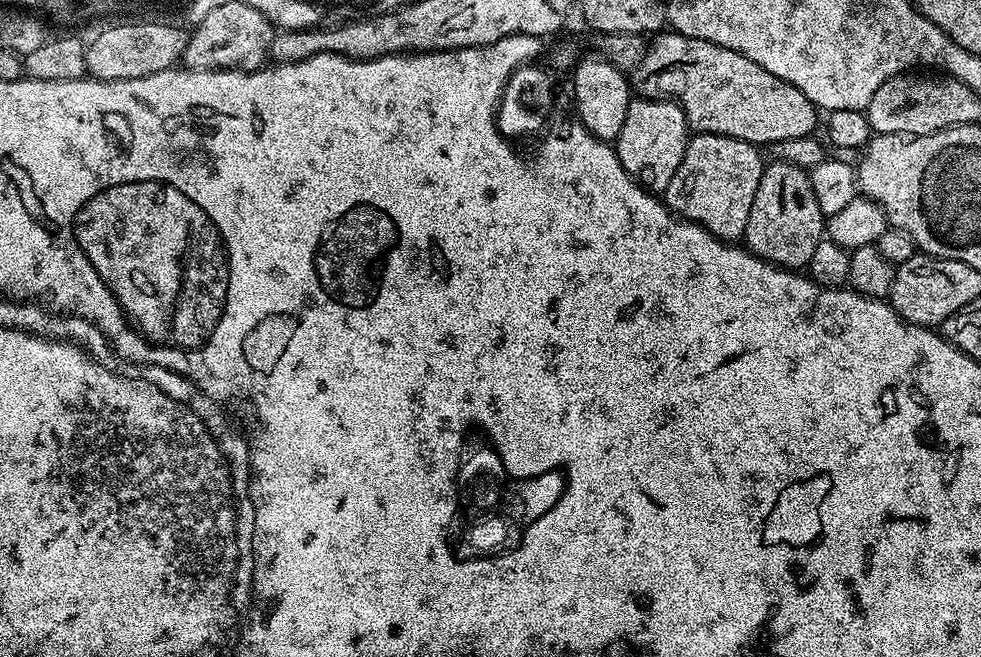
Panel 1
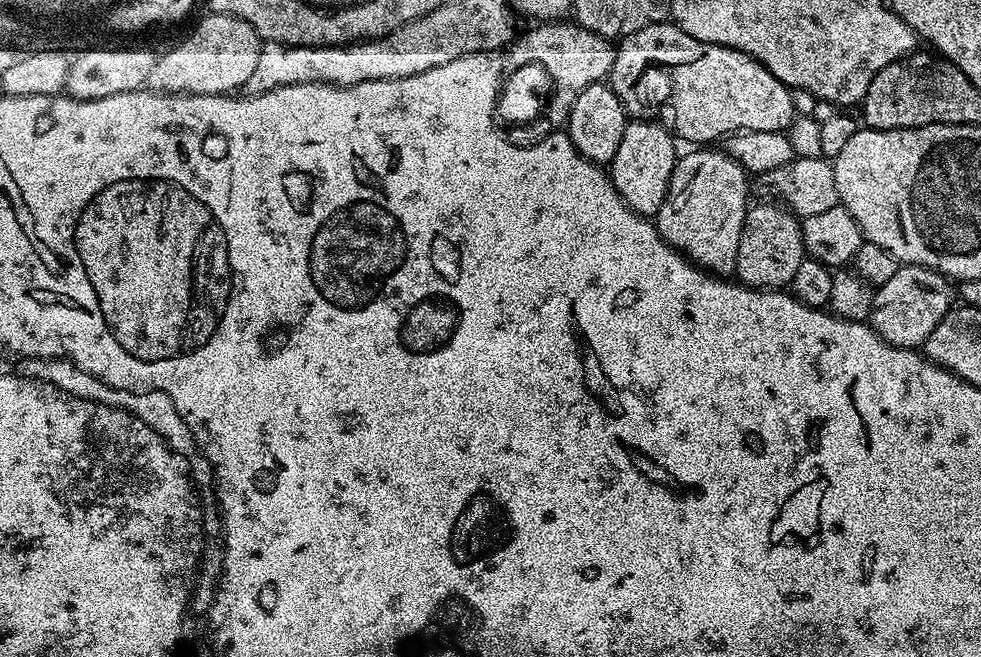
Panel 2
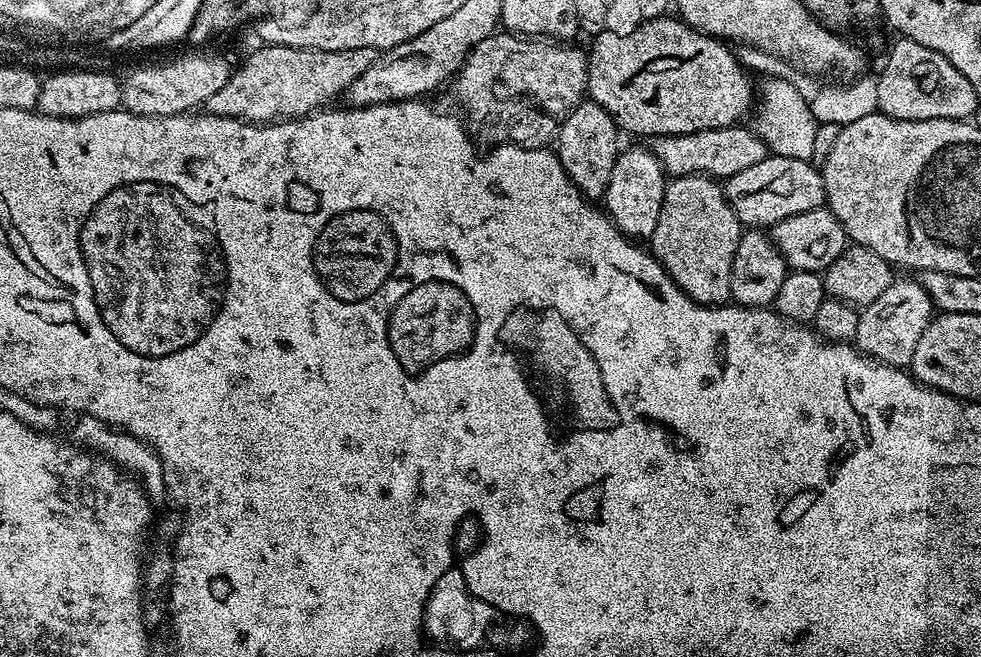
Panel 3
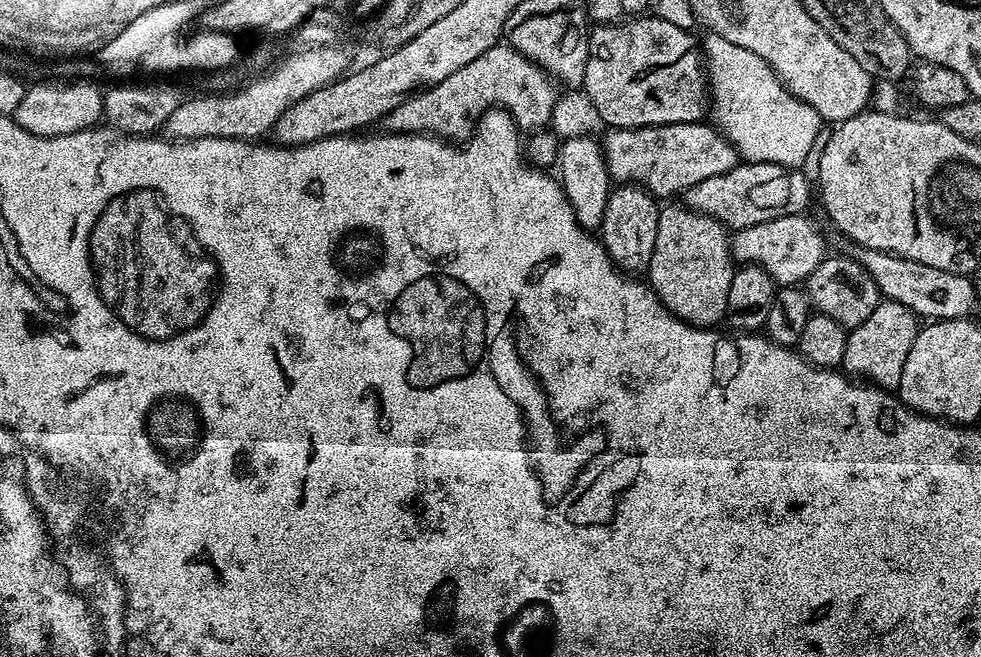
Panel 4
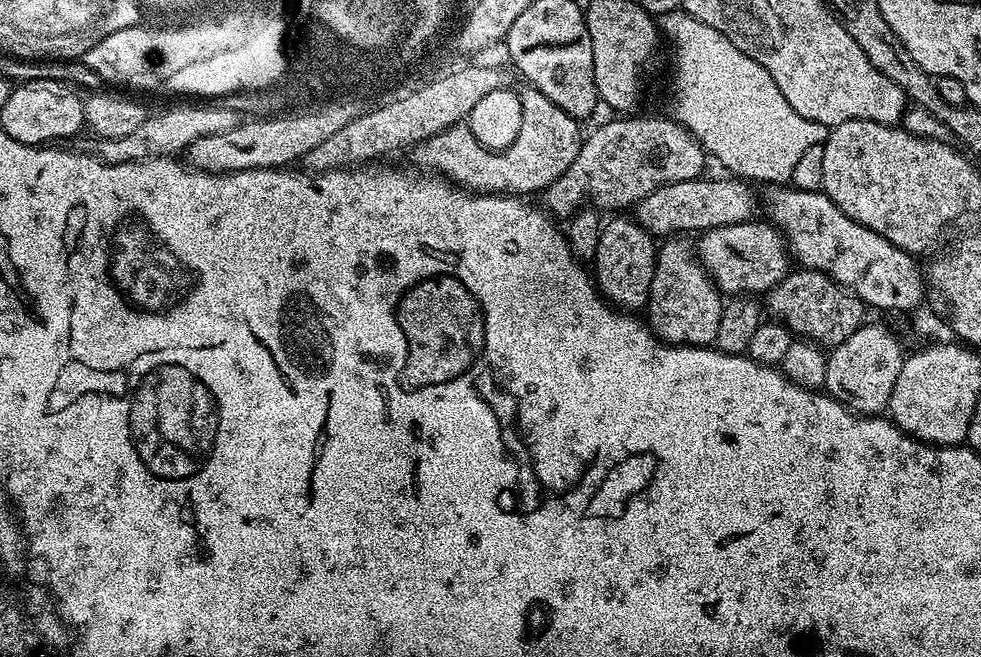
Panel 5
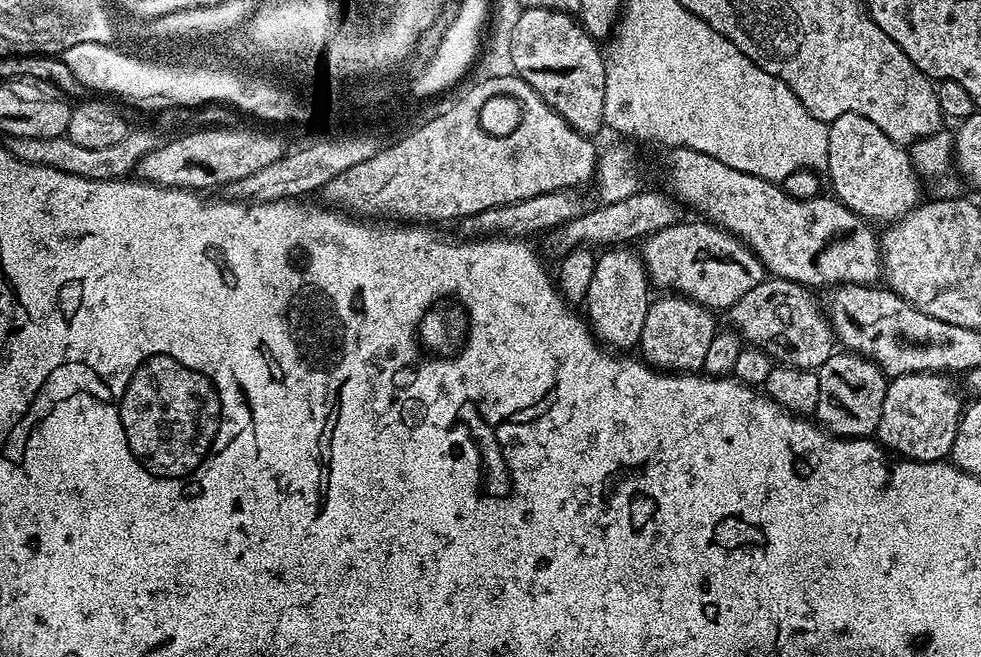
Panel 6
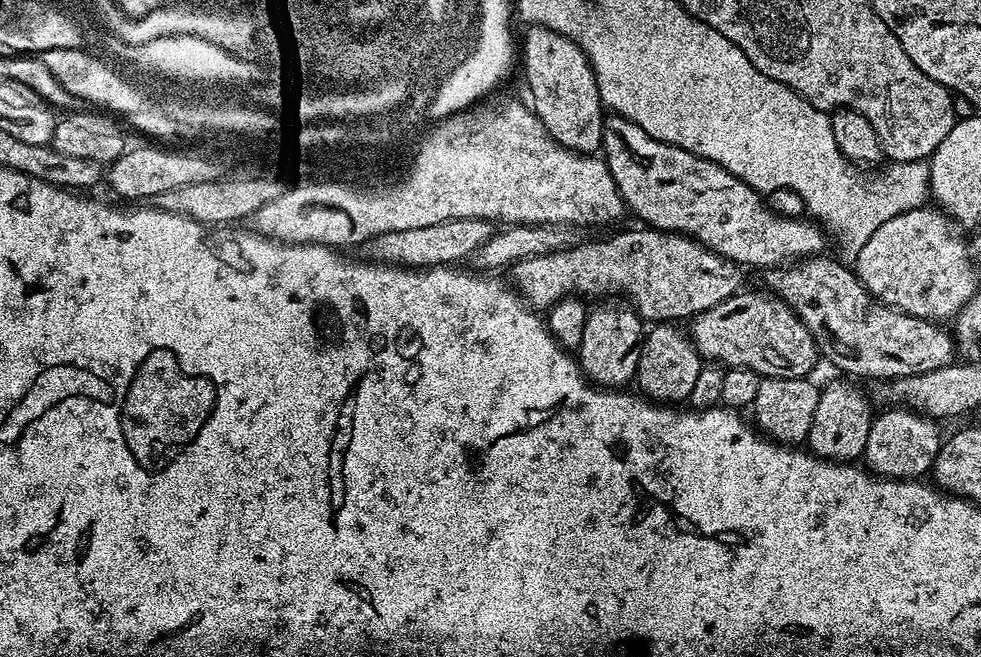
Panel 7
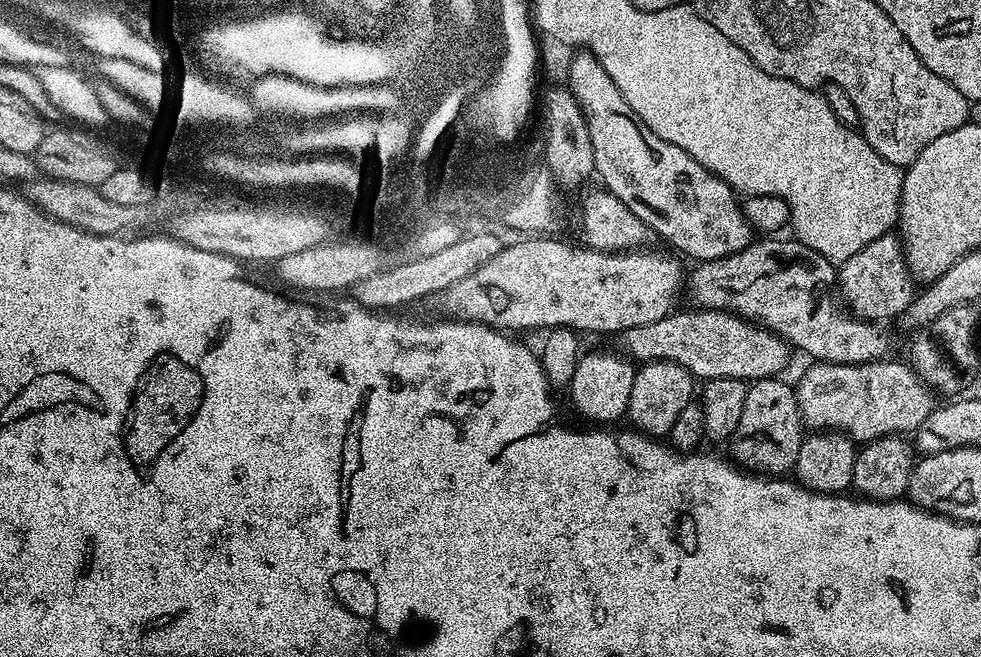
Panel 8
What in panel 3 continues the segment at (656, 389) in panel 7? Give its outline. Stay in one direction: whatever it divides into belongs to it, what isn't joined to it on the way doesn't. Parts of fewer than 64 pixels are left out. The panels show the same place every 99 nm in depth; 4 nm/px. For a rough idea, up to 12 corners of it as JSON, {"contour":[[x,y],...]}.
{"contour":[[711,176],[665,183],[650,251],[696,304],[732,300],[742,225]]}

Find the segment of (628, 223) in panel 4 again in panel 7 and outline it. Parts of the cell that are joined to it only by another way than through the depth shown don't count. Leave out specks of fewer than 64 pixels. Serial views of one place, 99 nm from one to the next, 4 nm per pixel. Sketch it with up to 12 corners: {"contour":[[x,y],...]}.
{"contour":[[592,308],[580,371],[601,390],[636,378],[646,324],[635,308]]}

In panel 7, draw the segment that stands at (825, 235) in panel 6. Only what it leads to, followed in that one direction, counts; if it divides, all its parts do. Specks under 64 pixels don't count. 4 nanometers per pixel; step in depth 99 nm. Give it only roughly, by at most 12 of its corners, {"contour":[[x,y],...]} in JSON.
{"contour":[[605,119],[631,215],[736,264],[825,251],[730,170]]}

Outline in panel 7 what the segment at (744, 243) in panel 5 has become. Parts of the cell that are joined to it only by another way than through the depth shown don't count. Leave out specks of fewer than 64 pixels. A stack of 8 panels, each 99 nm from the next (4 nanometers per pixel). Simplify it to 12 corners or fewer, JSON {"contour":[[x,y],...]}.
{"contour":[[651,226],[517,260],[536,310],[625,296],[684,322],[741,291],[741,265]]}

